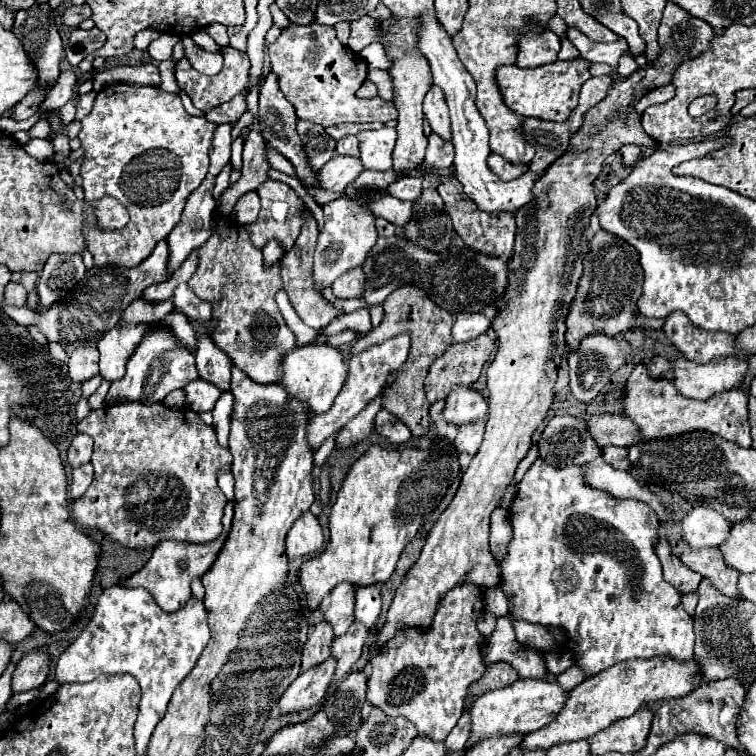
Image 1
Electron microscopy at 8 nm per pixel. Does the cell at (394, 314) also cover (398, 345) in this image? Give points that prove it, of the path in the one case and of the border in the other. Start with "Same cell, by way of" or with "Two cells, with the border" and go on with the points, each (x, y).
Two cells, with the border (371, 347), (375, 346), (375, 344), (382, 344), (385, 340), (393, 338), (393, 336), (404, 333), (409, 334), (411, 341), (407, 361), (394, 373)

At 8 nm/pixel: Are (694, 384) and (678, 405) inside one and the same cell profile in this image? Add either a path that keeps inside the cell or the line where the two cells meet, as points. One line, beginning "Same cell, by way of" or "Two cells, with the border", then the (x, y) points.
Two cells, with the border (671, 381), (673, 386), (683, 396), (699, 399), (700, 401), (706, 401), (707, 398), (714, 397), (715, 394), (724, 393), (727, 390), (740, 389)

